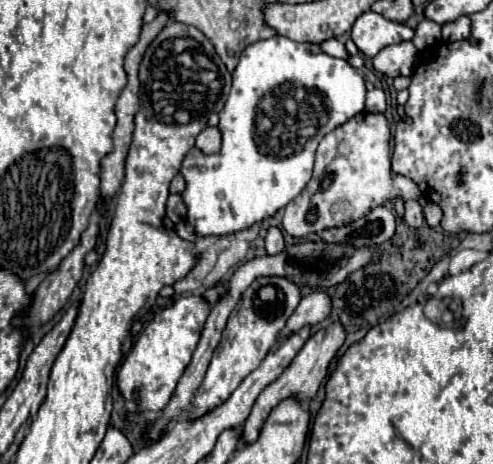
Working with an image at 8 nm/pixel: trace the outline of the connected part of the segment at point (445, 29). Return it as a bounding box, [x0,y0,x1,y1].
[442,19,470,41]

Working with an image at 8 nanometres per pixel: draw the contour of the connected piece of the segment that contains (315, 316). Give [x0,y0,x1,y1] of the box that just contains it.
[280,293,330,337]

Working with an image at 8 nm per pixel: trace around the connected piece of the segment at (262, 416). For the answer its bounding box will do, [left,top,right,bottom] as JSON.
[240,323,344,443]

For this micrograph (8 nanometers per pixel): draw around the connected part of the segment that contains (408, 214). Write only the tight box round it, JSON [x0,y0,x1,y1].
[404,201,424,229]

